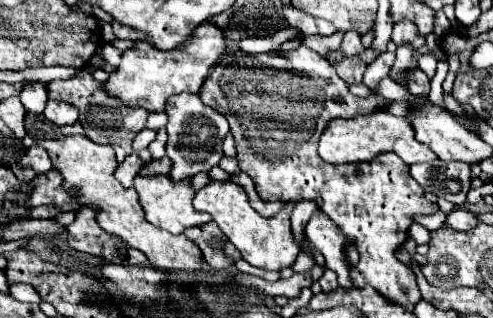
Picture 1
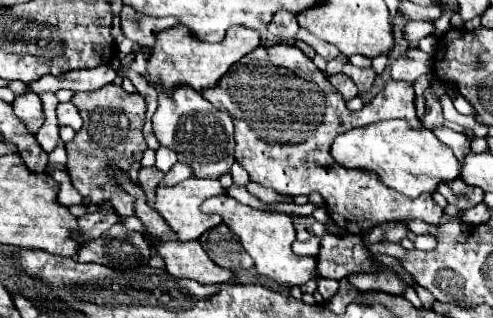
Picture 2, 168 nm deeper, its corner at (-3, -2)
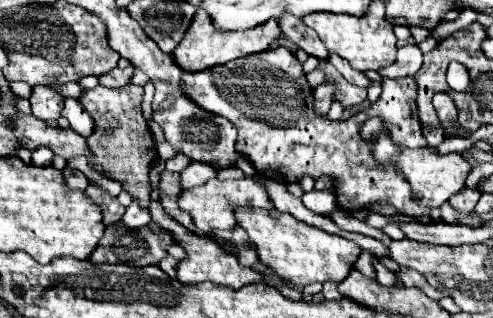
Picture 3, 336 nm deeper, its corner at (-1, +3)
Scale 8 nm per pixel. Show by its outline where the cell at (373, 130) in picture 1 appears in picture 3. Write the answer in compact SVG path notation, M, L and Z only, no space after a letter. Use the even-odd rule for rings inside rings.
M368 118L366 124L362 126L360 134L364 138L372 140L374 158L378 162L394 162L394 164L398 164L398 168L404 172L404 176L406 176L412 192L418 194L418 196L414 196L414 200L418 204L424 204L428 208L438 208L444 202L448 202L448 198L452 194L456 194L456 192L460 192L460 190L466 188L466 178L468 178L472 166L460 154L444 154L444 156L440 156L430 146L418 148L418 150L400 148L400 146L392 144L392 140L390 140L390 136L388 136L388 132L386 132L386 128L384 128L384 124L382 124L380 118Z

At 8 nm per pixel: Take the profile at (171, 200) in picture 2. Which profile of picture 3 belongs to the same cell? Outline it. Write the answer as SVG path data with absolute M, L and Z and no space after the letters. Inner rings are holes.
M214 178L200 188L184 190L178 198L178 206L192 214L192 220L200 230L234 230L236 228L234 212L236 212L236 208L242 208L242 206L274 210L274 204L272 204L268 192L264 190L264 186L260 186L252 178L242 178L242 180L218 180L218 178Z

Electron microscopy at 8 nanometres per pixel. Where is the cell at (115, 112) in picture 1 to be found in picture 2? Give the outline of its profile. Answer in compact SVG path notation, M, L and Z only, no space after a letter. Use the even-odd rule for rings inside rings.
M104 85L96 91L76 91L72 95L72 103L78 107L84 119L82 129L70 143L66 143L66 153L68 153L66 167L72 177L72 185L92 203L110 199L120 215L134 215L134 205L132 205L134 199L114 185L112 173L108 171L108 163L116 163L120 169L128 171L130 163L142 159L142 153L146 149L146 141L142 137L144 113L146 113L144 99L138 93L126 93L120 85Z

